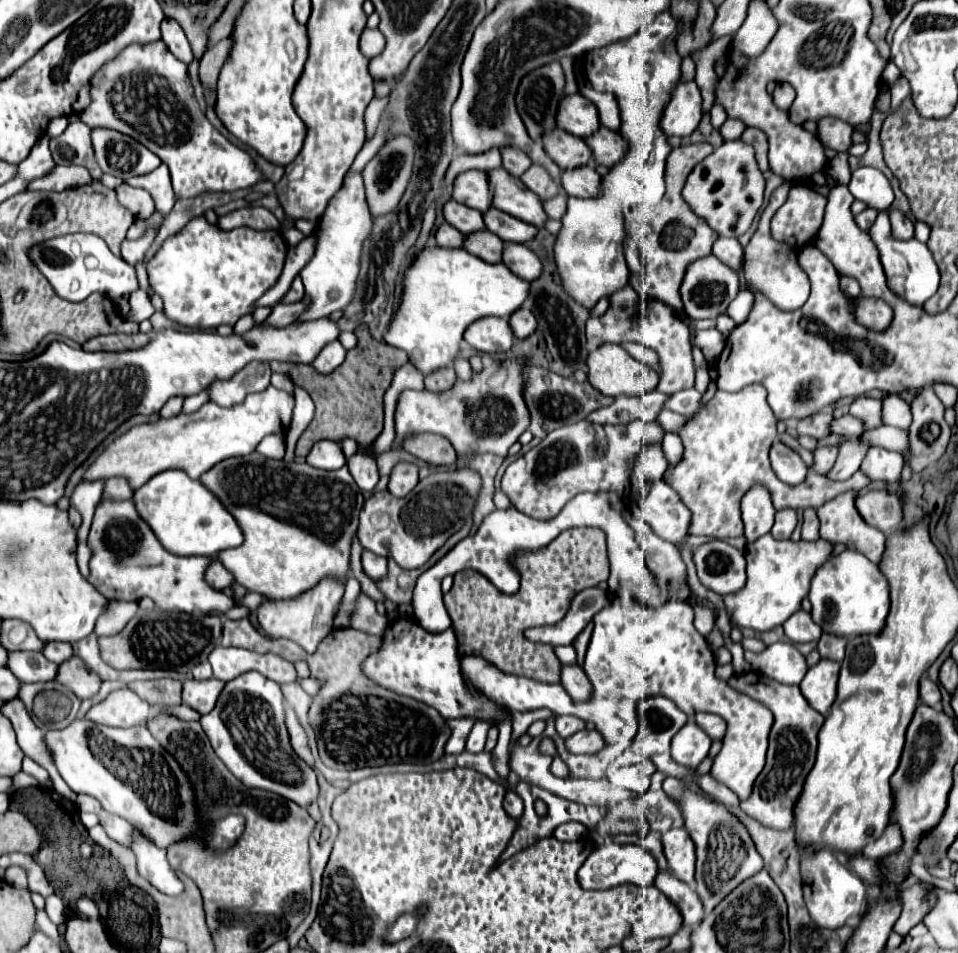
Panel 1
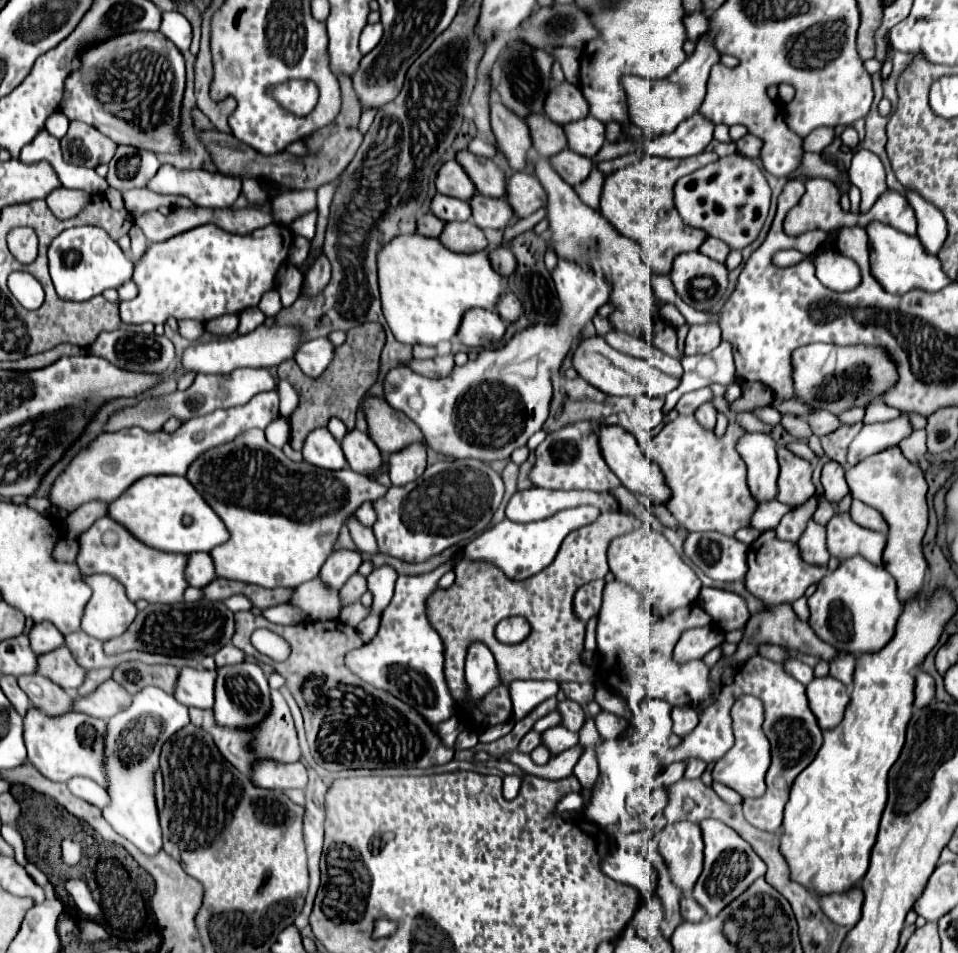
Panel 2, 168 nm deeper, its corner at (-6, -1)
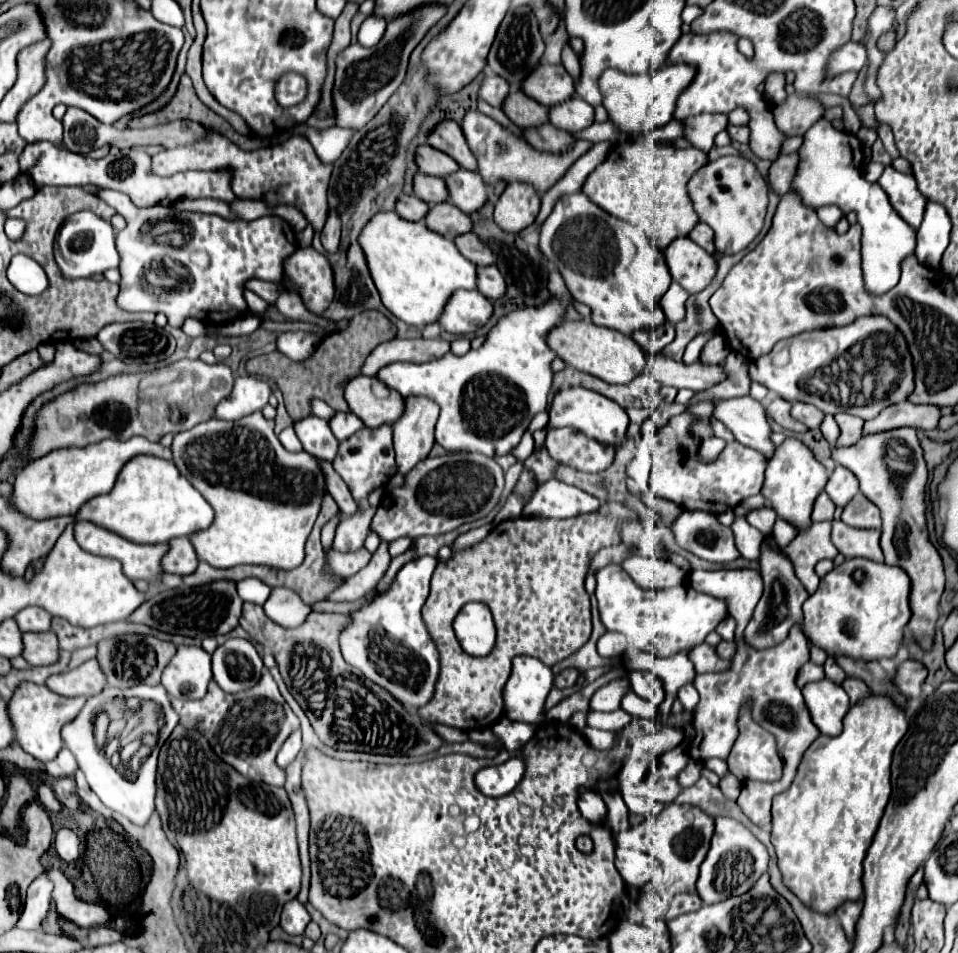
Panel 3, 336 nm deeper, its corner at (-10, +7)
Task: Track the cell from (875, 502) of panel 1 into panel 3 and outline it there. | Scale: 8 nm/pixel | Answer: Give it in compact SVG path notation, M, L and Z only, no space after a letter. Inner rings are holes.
M857 493L843 509L841 521L851 527L863 527L863 529L881 529L881 515L877 511L877 505L871 503L863 493Z

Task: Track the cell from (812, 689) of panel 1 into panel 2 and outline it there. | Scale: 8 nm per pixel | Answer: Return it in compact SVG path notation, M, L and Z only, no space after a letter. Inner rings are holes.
M823 677L823 679L813 679L807 685L807 699L819 727L827 731L841 723L843 711L849 703L849 691L837 679Z

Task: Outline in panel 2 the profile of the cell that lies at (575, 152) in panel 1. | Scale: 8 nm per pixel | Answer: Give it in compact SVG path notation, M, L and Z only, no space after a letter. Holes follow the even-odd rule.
M529 115L525 119L531 135L531 145L537 155L541 157L551 157L563 149L567 149L567 139L563 133L563 127L547 119L545 115Z

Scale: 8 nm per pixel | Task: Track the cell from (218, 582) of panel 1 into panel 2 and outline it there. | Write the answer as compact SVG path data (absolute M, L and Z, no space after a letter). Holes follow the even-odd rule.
M189 553L187 559L189 559L189 563L185 565L185 579L191 587L205 587L207 583L211 583L215 579L215 569L213 569L213 561L211 561L209 553Z

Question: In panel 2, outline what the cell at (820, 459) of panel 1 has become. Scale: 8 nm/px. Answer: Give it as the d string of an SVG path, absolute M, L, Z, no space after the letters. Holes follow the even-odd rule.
M827 461L823 465L821 485L825 489L827 501L831 501L833 505L837 505L849 493L849 487L847 487L847 481L845 481L845 469L839 463L833 463L833 461Z

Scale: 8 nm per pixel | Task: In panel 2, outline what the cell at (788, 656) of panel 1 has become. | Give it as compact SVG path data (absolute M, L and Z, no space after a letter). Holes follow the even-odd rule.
M789 659L789 661L785 663L785 669L787 669L799 683L803 683L803 685L807 685L807 683L813 681L813 669L811 669L809 665L805 665L803 661L799 661L799 659Z

